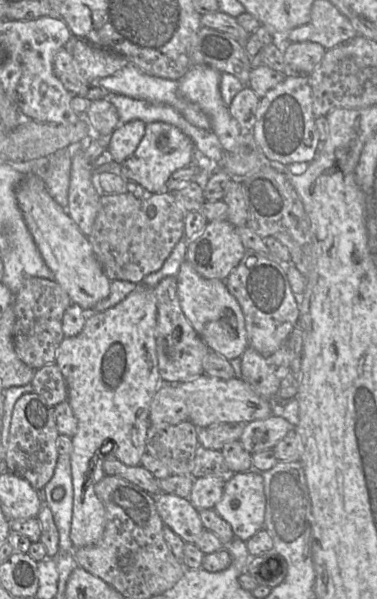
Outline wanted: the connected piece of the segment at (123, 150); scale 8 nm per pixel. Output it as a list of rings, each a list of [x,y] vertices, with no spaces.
[[[133,120],[120,124],[107,138],[107,153],[116,163],[122,164],[129,158],[145,134],[146,124]]]

